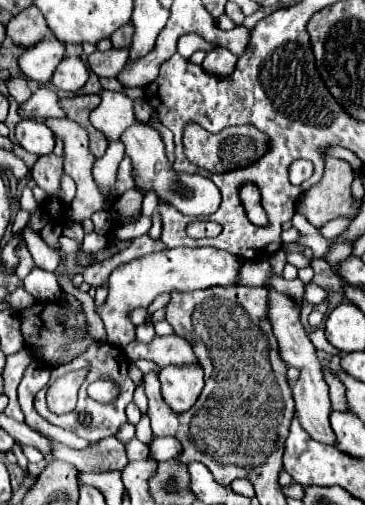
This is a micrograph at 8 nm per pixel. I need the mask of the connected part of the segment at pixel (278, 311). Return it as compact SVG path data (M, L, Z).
M269 291L269 317L273 323L273 331L275 337L279 341L281 347L281 357L289 367L297 367L301 371L297 383L293 385L293 399L295 399L295 413L297 413L297 421L301 423L301 427L309 433L311 439L319 441L319 443L329 443L335 441L335 435L331 433L331 425L329 425L329 413L331 413L331 399L329 399L329 387L323 381L323 365L317 359L315 347L309 341L301 321L299 321L299 305L293 305L295 301L291 301L289 297L283 297L279 293L271 293Z

